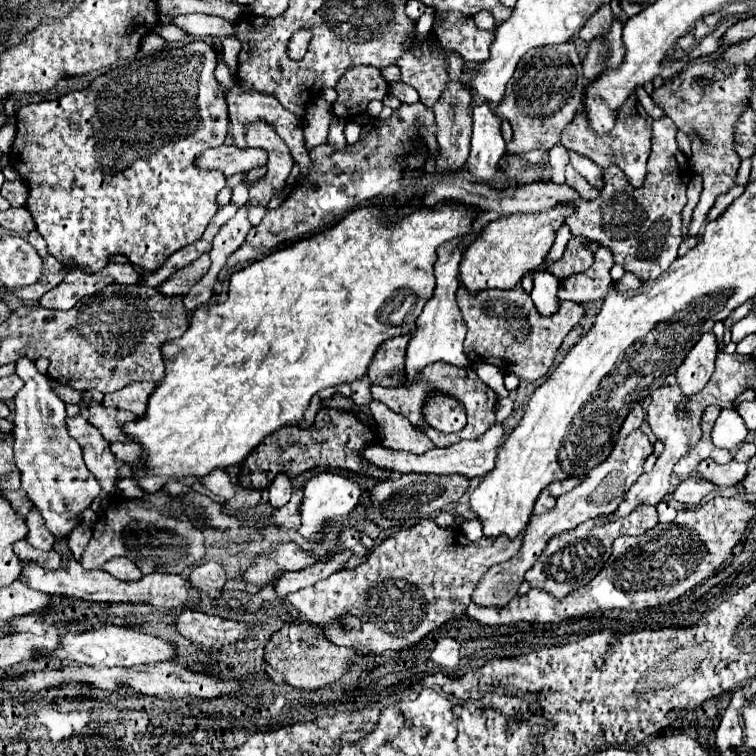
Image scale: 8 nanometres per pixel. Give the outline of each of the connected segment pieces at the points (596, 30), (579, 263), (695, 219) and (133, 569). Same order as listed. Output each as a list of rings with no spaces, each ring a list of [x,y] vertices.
[[[606,3],[606,5],[602,5],[588,21],[586,21],[586,25],[580,29],[580,37],[582,39],[586,39],[586,41],[592,41],[594,37],[598,37],[600,33],[604,33],[604,31],[608,31],[608,21],[612,21],[612,9],[610,9],[610,5]]]
[[[572,237],[568,241],[568,247],[562,255],[560,261],[556,261],[552,267],[548,267],[548,271],[552,271],[560,281],[564,277],[570,277],[572,273],[580,273],[584,269],[588,269],[588,265],[592,265],[592,255],[586,253],[586,247],[588,241],[580,241],[576,237]]]
[[[726,61],[700,63],[700,65],[694,63],[688,65],[688,69],[678,73],[674,79],[666,81],[660,89],[654,89],[652,95],[656,105],[660,105],[664,113],[676,123],[676,127],[690,137],[692,141],[690,167],[704,179],[704,191],[690,221],[690,235],[694,237],[700,235],[700,227],[706,223],[708,207],[716,201],[716,197],[736,185],[736,175],[740,167],[740,157],[734,149],[734,133],[736,121],[742,117],[746,109],[750,109],[750,99],[746,97],[732,103],[720,101],[720,97],[726,95],[724,87],[726,87]]]
[[[114,557],[112,561],[108,561],[108,565],[102,565],[102,569],[122,581],[136,581],[142,577],[138,565],[134,561],[130,561],[128,557]]]

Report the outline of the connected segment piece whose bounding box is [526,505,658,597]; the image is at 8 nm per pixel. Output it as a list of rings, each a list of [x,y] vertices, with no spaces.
[[[640,505],[640,509],[634,509],[628,517],[622,517],[620,521],[614,521],[608,525],[596,525],[596,521],[586,521],[576,529],[570,529],[552,537],[544,553],[532,565],[532,569],[526,571],[526,581],[530,583],[530,587],[548,589],[552,595],[564,597],[572,589],[578,589],[580,585],[586,585],[588,581],[592,581],[592,577],[596,577],[604,561],[610,557],[612,543],[616,537],[642,535],[644,531],[652,529],[656,523],[658,523],[656,507],[650,507],[650,505]]]

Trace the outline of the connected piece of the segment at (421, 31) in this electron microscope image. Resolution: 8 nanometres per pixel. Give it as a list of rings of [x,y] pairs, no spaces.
[[[426,7],[426,11],[420,17],[418,23],[416,24],[416,33],[420,41],[422,41],[432,30],[434,24],[435,10],[432,7]]]

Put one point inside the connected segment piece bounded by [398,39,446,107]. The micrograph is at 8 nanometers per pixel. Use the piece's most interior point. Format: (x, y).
(427, 75)

